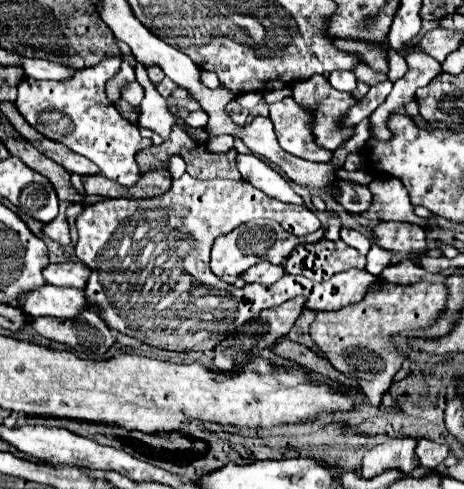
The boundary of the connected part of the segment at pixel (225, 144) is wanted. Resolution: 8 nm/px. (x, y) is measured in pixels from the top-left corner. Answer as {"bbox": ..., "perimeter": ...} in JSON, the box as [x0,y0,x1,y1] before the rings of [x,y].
{"bbox":[208,136,234,152],"perimeter":[[[218,136],[208,140],[208,150],[210,152],[230,152],[234,148],[234,138],[232,136]]]}

